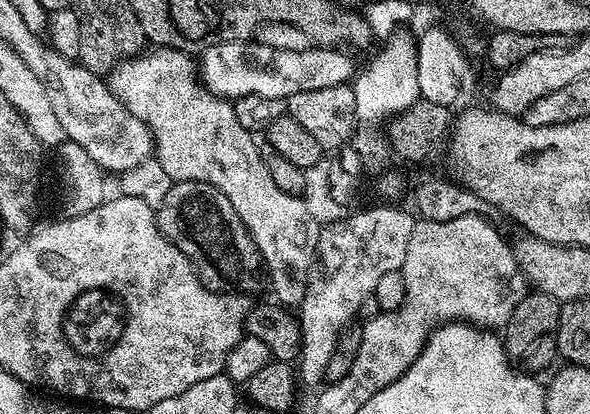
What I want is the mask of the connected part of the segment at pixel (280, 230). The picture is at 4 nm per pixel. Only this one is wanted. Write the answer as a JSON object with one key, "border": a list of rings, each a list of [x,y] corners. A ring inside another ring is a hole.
{"border":[[[160,47],[142,51],[136,57],[128,57],[121,61],[107,75],[109,90],[151,131],[155,146],[155,159],[171,175],[174,183],[179,181],[202,181],[211,183],[227,199],[231,199],[231,207],[243,219],[251,239],[261,252],[264,272],[267,274],[267,285],[273,288],[276,304],[281,307],[300,306],[309,286],[309,279],[315,272],[317,264],[317,244],[321,234],[322,222],[317,222],[315,214],[309,210],[308,200],[287,195],[287,191],[279,191],[267,172],[265,160],[261,158],[261,149],[256,145],[254,134],[249,133],[235,119],[233,101],[209,92],[199,80],[198,66],[184,49],[163,49]]]}

